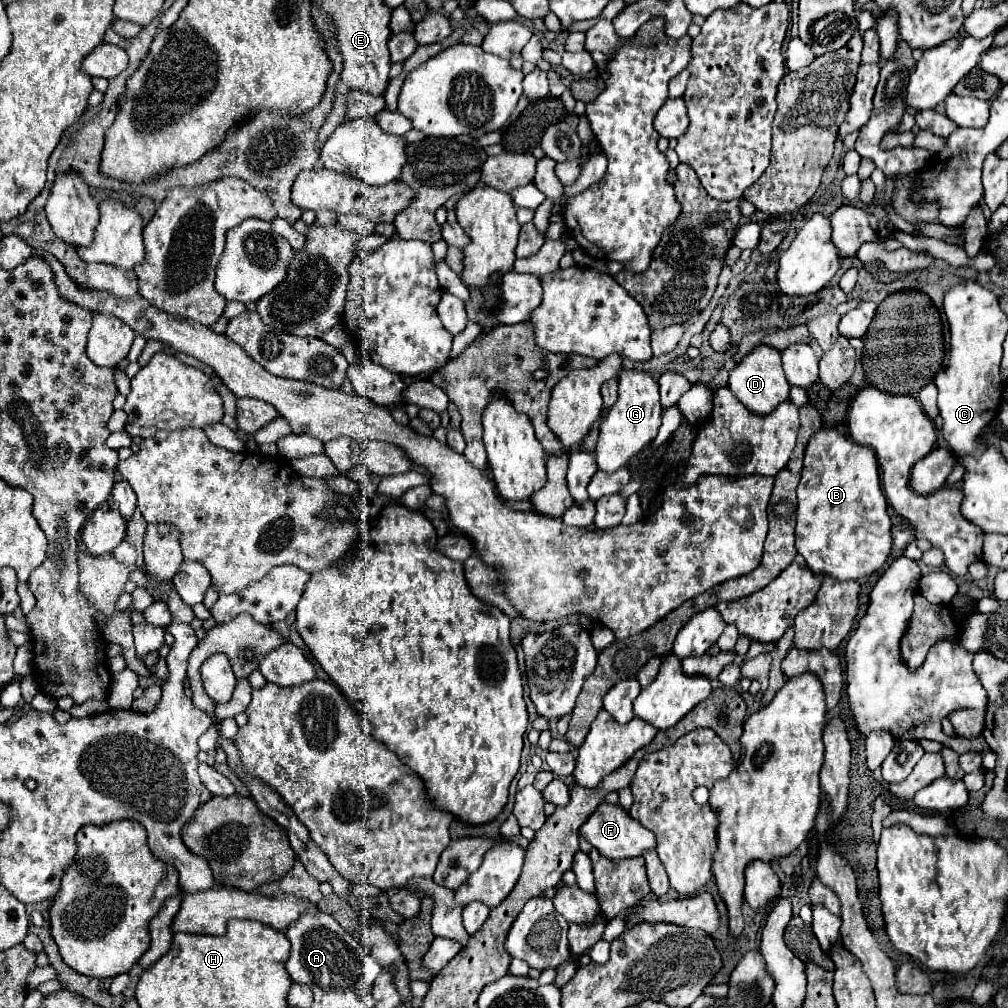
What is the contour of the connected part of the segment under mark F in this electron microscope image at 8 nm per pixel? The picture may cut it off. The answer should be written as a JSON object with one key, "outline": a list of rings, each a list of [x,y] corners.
{"outline":[[[602,802],[594,810],[594,814],[582,824],[580,834],[608,860],[636,858],[636,856],[642,856],[642,852],[646,852],[646,850],[656,850],[656,836],[650,830],[646,830],[636,820],[632,820],[628,816],[628,812],[622,810],[620,806],[606,804],[606,802]]]}

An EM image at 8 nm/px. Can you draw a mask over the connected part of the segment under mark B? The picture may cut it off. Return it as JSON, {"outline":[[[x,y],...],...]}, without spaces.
{"outline":[[[820,428],[806,446],[804,468],[802,468],[800,476],[802,478],[800,478],[800,484],[798,484],[798,510],[796,510],[796,550],[798,550],[798,554],[804,556],[810,570],[814,574],[832,576],[836,580],[858,580],[858,578],[864,578],[864,576],[870,576],[870,574],[878,572],[882,568],[882,564],[886,562],[890,550],[892,550],[892,520],[888,516],[888,502],[886,502],[886,496],[882,492],[882,482],[880,482],[880,476],[878,476],[878,462],[876,462],[874,452],[870,448],[862,448],[860,444],[854,444],[852,440],[848,440],[844,434],[840,434],[834,428]]]}

